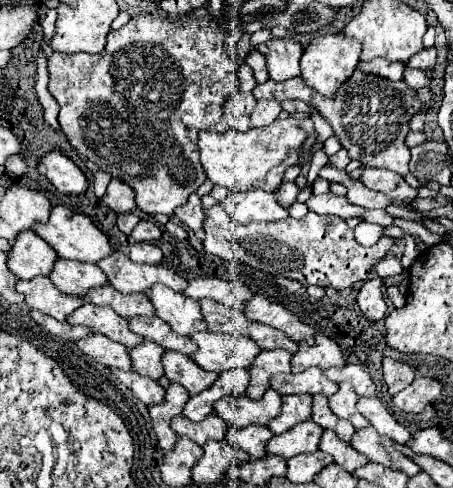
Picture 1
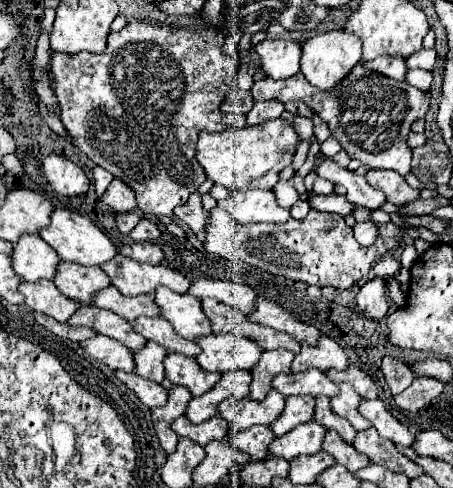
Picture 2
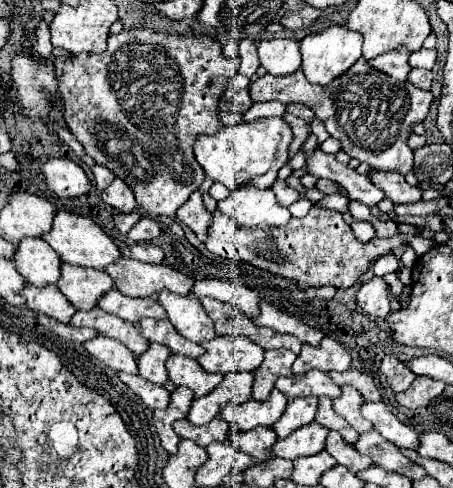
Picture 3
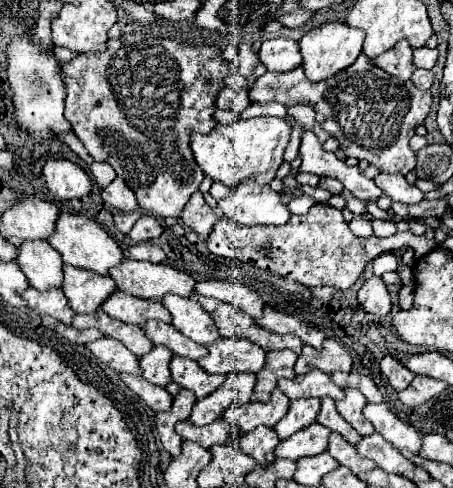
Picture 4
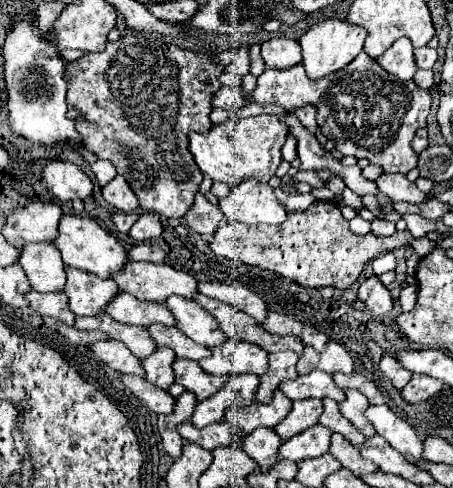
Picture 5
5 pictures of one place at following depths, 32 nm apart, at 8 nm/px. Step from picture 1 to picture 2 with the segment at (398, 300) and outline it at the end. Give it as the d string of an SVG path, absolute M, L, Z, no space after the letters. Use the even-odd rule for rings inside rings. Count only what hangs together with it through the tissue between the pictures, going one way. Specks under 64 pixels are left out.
M388 276L386 278L388 282L388 294L389 297L399 306L402 307L406 304L405 294L401 290L401 284L394 278L394 276Z

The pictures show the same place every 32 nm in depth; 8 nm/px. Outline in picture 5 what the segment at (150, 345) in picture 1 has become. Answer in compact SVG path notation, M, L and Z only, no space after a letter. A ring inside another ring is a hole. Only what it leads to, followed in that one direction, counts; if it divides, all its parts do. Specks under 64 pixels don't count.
M158 348L154 354L150 354L142 366L146 370L146 380L162 390L168 390L174 384L174 372L172 362L176 360L176 354L168 348Z

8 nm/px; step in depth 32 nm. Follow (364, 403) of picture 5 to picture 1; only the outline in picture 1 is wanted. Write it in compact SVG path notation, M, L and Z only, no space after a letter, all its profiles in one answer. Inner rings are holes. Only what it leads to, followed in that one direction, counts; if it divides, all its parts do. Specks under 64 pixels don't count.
M342 382L338 384L340 390L328 398L330 402L330 410L338 416L338 418L344 418L348 422L352 422L352 426L356 430L360 428L366 428L368 426L368 420L364 420L358 410L356 410L356 400L358 400L358 394L354 392L354 388L348 384L348 382Z

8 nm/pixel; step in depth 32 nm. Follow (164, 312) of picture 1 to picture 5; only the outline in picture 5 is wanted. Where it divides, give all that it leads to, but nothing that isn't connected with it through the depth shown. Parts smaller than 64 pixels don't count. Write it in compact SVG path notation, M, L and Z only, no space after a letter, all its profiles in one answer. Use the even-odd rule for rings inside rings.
M170 296L166 300L166 306L178 320L178 328L196 344L214 348L216 344L224 344L224 340L228 340L216 318L210 316L210 312L206 312L204 308L200 308L194 300Z

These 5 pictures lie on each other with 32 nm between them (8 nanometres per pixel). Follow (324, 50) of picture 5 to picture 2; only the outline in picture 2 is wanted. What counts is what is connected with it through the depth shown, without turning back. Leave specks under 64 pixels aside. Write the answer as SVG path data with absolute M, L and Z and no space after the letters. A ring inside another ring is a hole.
M328 30L302 42L302 74L312 86L326 92L354 68L360 56L362 56L362 44L358 36L352 36L346 30Z

